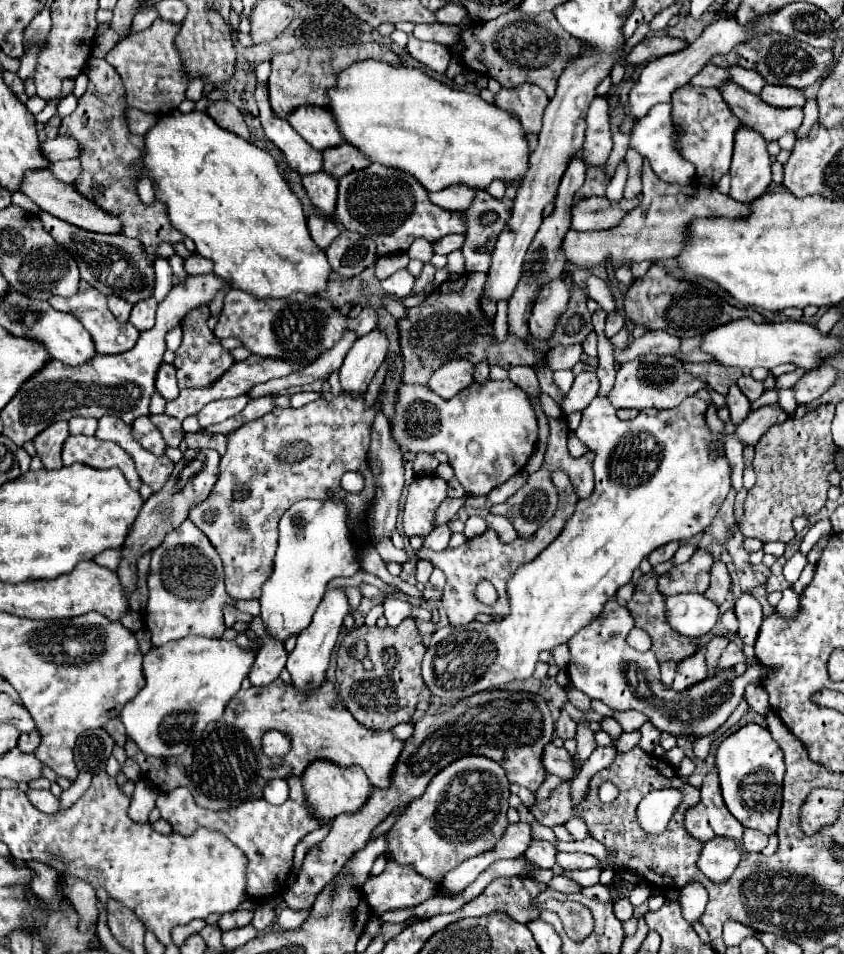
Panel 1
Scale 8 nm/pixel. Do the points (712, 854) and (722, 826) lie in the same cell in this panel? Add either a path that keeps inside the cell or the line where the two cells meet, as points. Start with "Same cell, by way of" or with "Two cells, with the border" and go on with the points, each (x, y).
Two cells, with the border (702, 844), (708, 843), (715, 837), (726, 837), (736, 842), (738, 850), (743, 857)

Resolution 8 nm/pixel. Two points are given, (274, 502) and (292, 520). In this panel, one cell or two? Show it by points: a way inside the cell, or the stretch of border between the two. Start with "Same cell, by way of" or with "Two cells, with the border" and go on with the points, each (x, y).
Two cells, with the border (273, 571), (274, 558), (278, 547), (278, 526), (282, 514), (285, 514), (285, 511), (290, 509), (291, 505), (303, 499), (324, 501), (329, 496)

